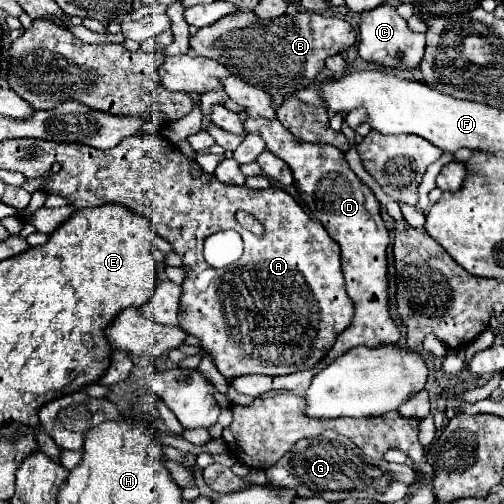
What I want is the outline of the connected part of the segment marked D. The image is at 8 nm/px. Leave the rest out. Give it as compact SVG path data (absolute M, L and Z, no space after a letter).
M277 118L273 120L251 120L245 122L247 134L259 134L267 150L285 160L293 172L293 184L305 202L305 206L311 210L311 214L325 226L329 236L339 244L341 248L341 268L345 276L347 294L355 304L355 314L351 324L339 334L333 348L327 352L327 356L311 370L295 372L291 376L239 376L239 380L233 380L233 388L241 394L247 394L251 398L259 398L265 392L271 390L285 390L285 392L297 392L303 394L313 376L331 364L337 356L345 354L347 350L355 346L377 346L377 344L397 344L401 338L401 332L397 324L393 322L389 314L389 280L387 280L387 256L385 250L389 246L389 232L385 228L385 222L381 218L381 204L377 202L375 194L355 176L355 172L349 168L345 156L335 146L325 144L309 144L297 140Z

